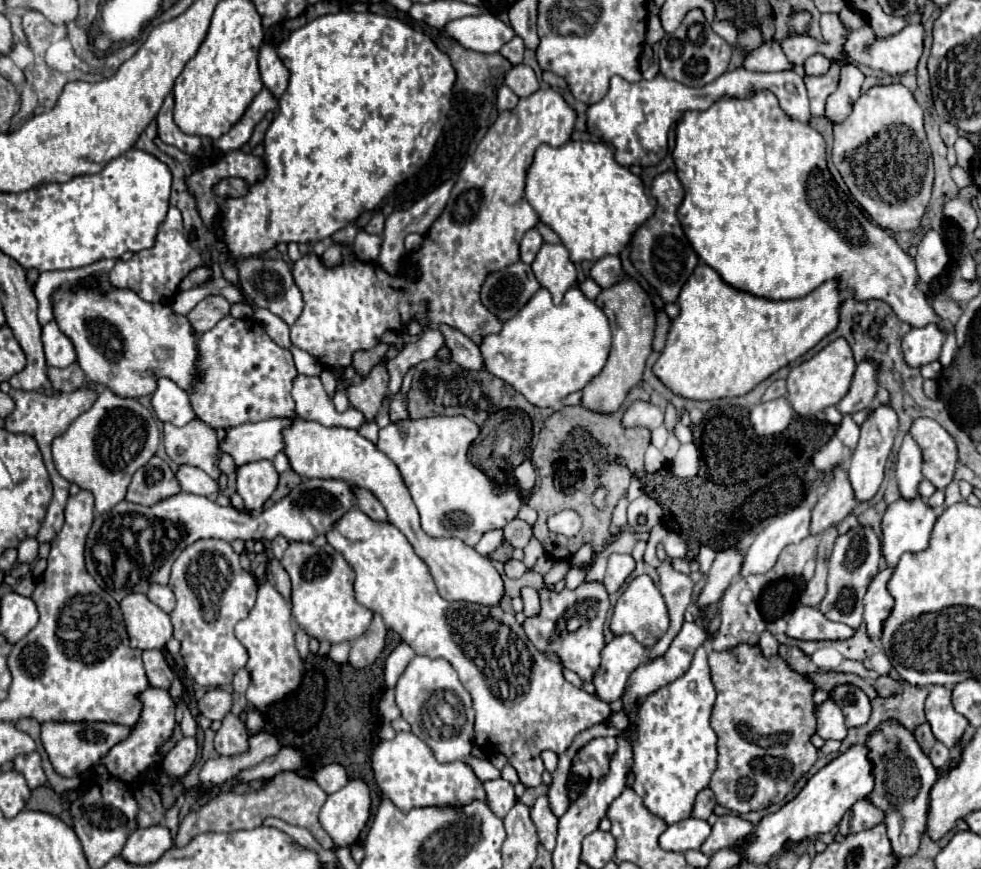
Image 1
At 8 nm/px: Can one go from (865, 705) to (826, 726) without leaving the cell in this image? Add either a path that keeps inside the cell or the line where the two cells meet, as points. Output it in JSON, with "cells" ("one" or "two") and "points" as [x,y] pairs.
{"cells":"two","points":[[830,697],[833,698],[833,700],[839,705],[839,708],[841,709],[841,712],[843,713],[845,719],[845,726],[847,726],[848,729]]}

